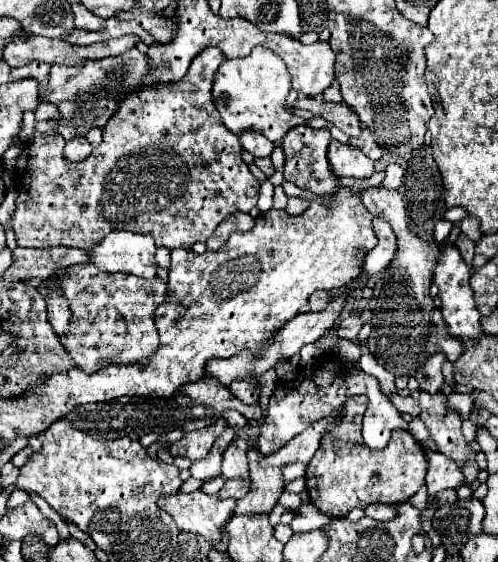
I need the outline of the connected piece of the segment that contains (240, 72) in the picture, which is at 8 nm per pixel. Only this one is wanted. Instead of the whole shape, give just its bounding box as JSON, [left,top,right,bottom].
[214,53,308,141]

